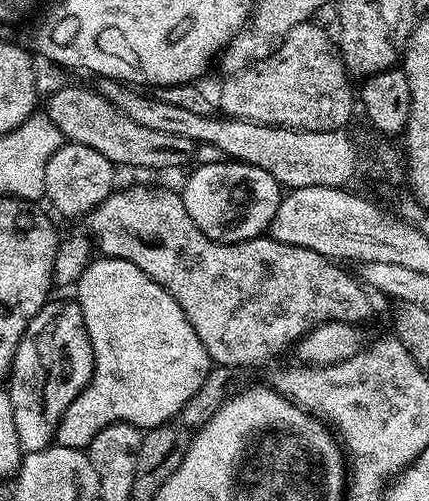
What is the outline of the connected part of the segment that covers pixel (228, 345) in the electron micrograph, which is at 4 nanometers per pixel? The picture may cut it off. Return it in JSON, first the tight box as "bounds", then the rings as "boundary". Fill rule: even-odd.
{"bounds":[89,187,368,369],"boundary":[[[155,187],[116,189],[91,212],[89,222],[95,234],[93,243],[98,254],[109,259],[129,261],[150,279],[160,283],[181,305],[197,337],[201,337],[212,364],[224,369],[267,363],[290,343],[291,346],[298,344],[308,331],[320,323],[359,325],[367,315],[368,292],[364,284],[353,275],[345,275],[332,260],[321,253],[281,244],[270,237],[246,239],[240,243],[218,243],[197,229],[178,190],[158,191]]]}

